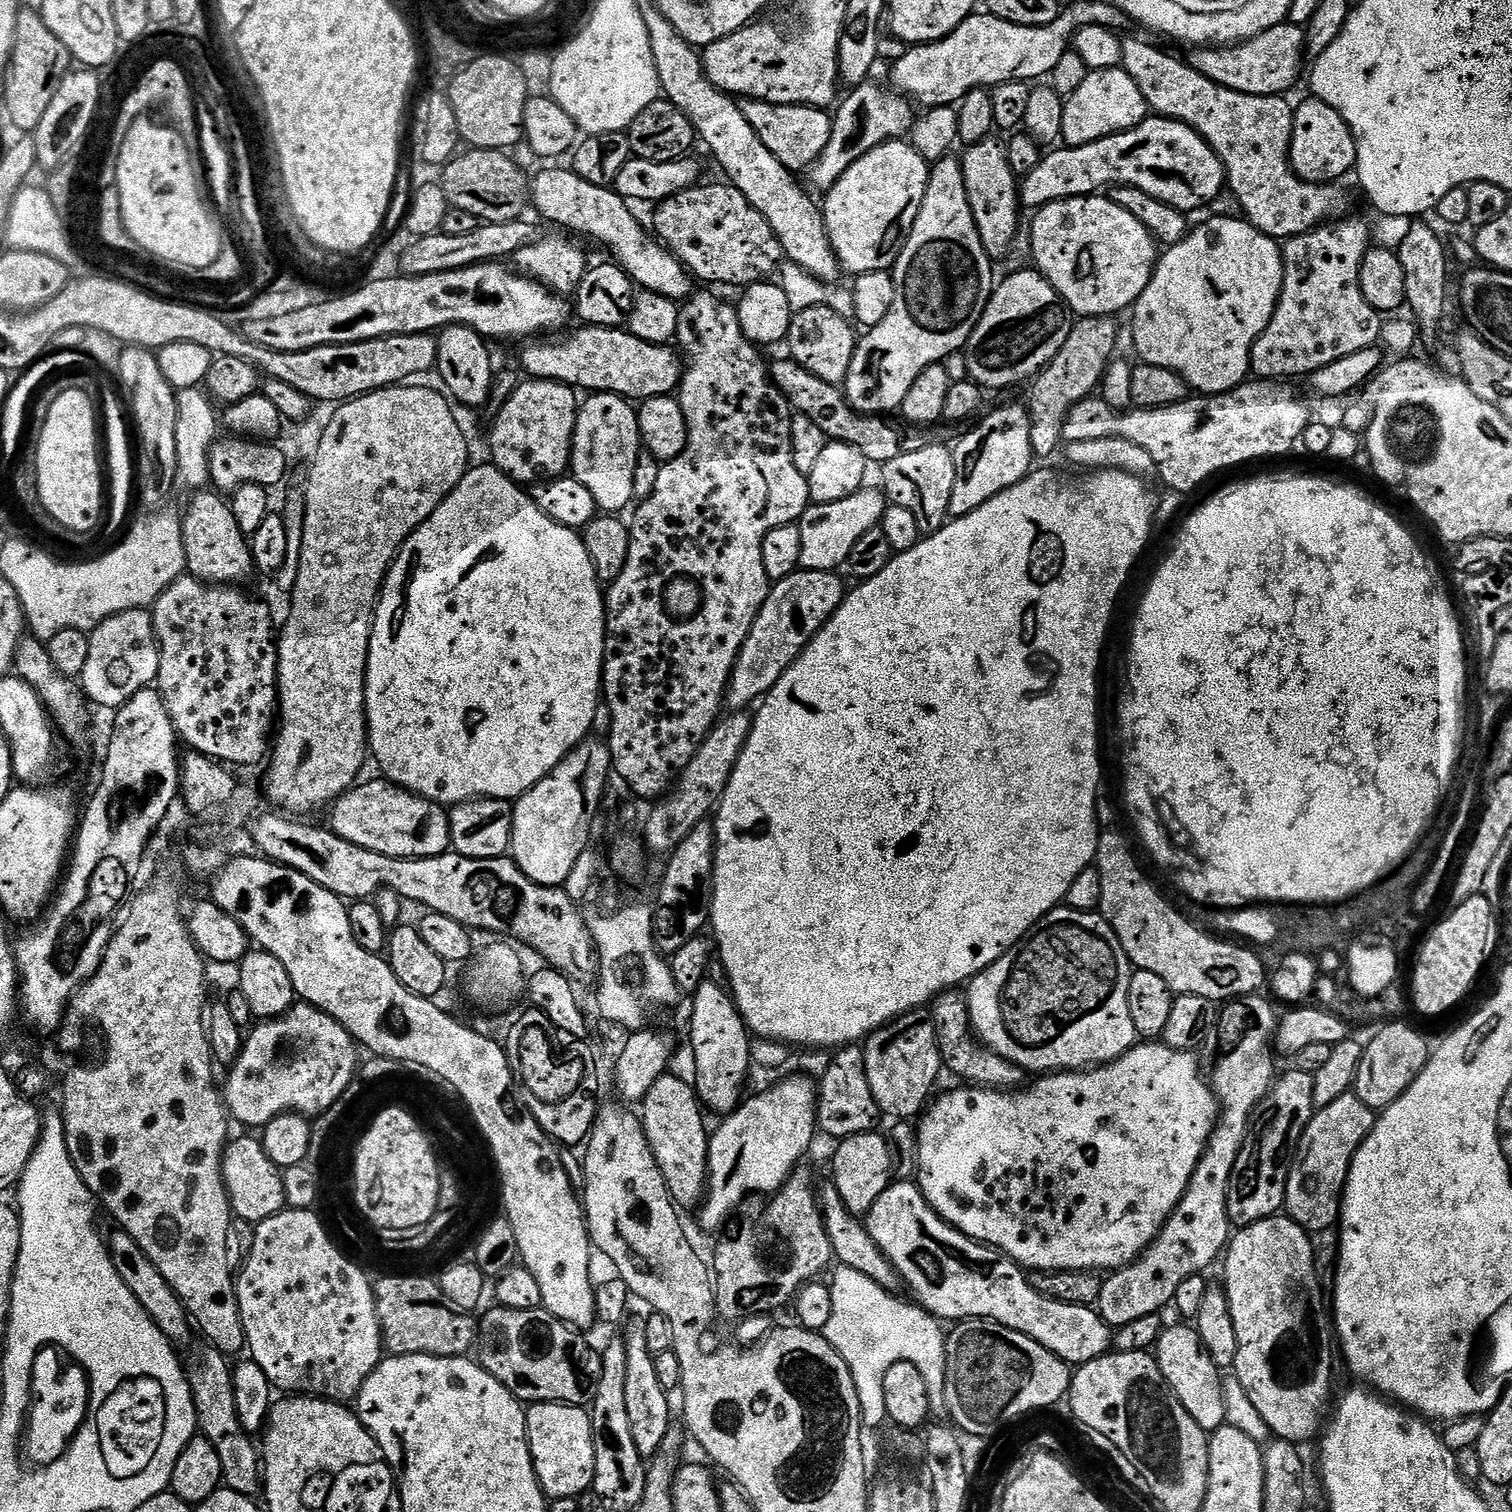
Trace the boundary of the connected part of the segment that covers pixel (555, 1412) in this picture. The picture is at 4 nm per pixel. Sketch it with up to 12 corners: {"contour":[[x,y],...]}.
{"contour":[[533,1404],[532,1465],[545,1497],[580,1498],[596,1473],[591,1415]]}

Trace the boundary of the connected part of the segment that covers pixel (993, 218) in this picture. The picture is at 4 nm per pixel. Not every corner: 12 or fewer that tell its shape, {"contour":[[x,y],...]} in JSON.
{"contour":[[994,138],[961,155],[963,182],[989,259],[1019,229],[1018,180]]}

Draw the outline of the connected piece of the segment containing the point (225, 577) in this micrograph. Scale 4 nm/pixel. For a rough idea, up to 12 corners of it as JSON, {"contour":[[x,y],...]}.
{"contour":[[195,491],[182,514],[185,569],[207,584],[256,570],[219,493]]}

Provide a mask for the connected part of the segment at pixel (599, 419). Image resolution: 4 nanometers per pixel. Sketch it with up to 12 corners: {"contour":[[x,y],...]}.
{"contour":[[597,392],[576,413],[570,472],[601,513],[634,500],[637,409]]}

